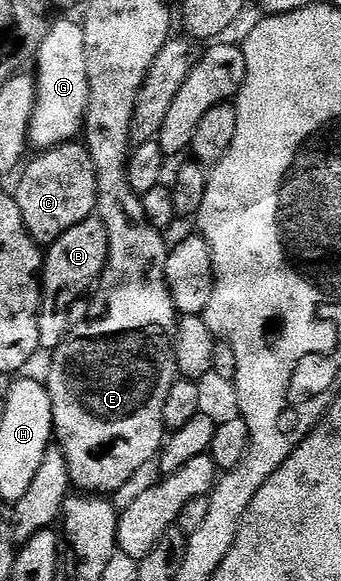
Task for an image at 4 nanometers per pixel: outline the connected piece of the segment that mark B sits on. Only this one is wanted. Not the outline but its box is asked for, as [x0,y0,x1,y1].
[39,215,109,351]

